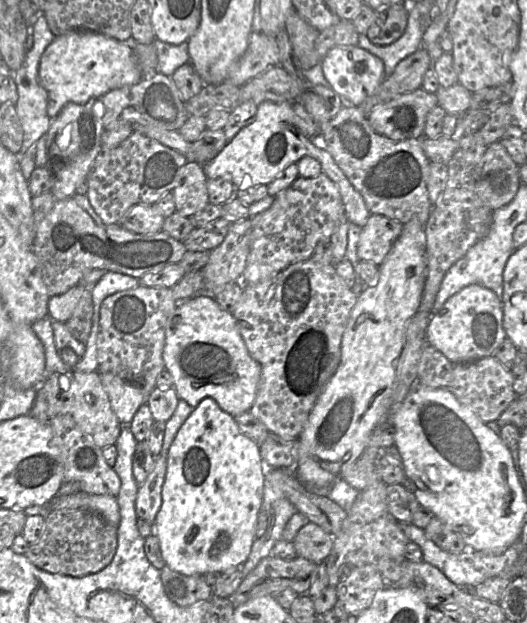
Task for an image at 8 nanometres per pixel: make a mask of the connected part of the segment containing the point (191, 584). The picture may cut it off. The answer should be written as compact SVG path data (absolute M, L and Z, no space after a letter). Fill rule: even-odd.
M165 566L160 570L161 581L167 597L180 607L189 607L200 601L208 601L213 589L203 575L186 576Z

